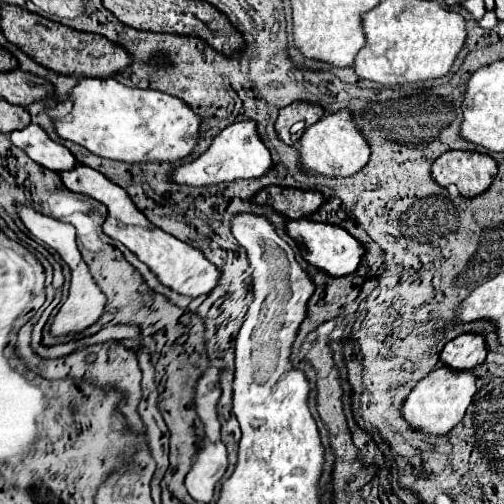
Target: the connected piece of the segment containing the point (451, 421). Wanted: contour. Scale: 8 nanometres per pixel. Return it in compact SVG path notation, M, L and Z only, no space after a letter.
M441 365L439 369L423 377L405 397L401 405L401 415L411 429L433 437L443 437L463 419L473 395L477 393L475 383L477 379L473 377L473 373L451 373L445 369L445 365Z

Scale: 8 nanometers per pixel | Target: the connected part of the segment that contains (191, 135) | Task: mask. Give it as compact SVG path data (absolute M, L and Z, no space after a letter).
M83 77L65 101L47 109L53 127L61 139L73 141L87 151L123 161L179 161L191 153L199 137L199 115L187 109L183 101L153 89L125 87L113 77Z

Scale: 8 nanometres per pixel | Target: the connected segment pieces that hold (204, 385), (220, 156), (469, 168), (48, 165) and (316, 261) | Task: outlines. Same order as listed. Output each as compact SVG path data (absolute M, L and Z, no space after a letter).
M207 367L203 371L203 375L199 377L197 385L195 385L195 397L193 397L193 405L195 411L203 423L205 435L211 441L219 439L219 431L221 425L217 421L217 411L215 405L221 397L221 387L219 387L219 369L217 367Z
M241 121L233 123L227 129L223 129L211 143L211 147L201 153L191 163L179 165L171 171L171 179L177 185L185 187L207 187L217 185L225 181L239 181L239 179L257 179L271 167L271 155L269 149L263 145L263 141L257 135L255 121Z
M447 151L431 167L431 179L439 187L447 189L455 185L463 197L475 197L487 191L495 175L497 163L489 155L471 151Z
M27 125L25 129L9 133L9 139L15 147L25 151L35 163L51 171L67 171L75 167L75 157L67 147L55 143L47 137L47 133L39 125Z
M297 219L297 221L289 221L285 225L285 231L291 239L295 239L297 243L303 245L303 259L307 263L311 263L313 267L325 271L331 277L343 277L349 275L357 269L357 265L361 263L361 257L365 253L363 245L353 239L343 227L337 225L327 225L327 223L315 223L315 221L307 221L307 219Z

